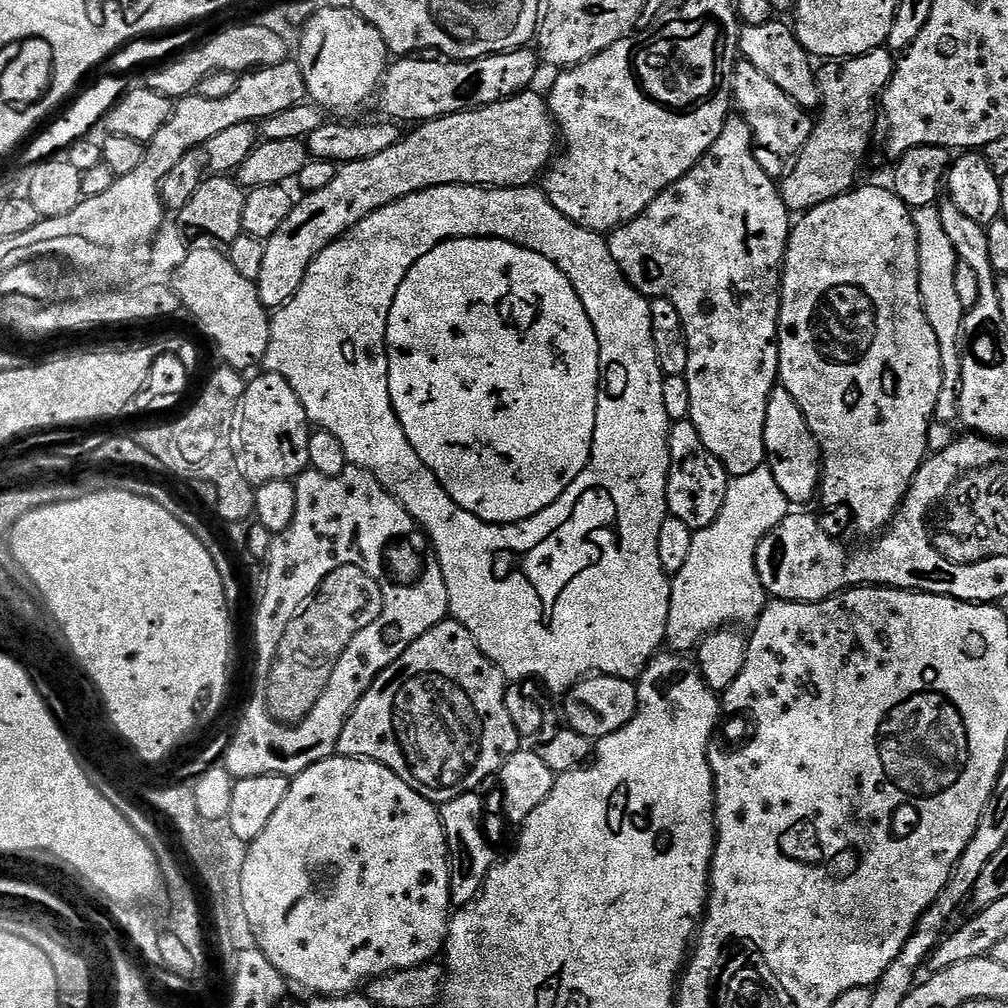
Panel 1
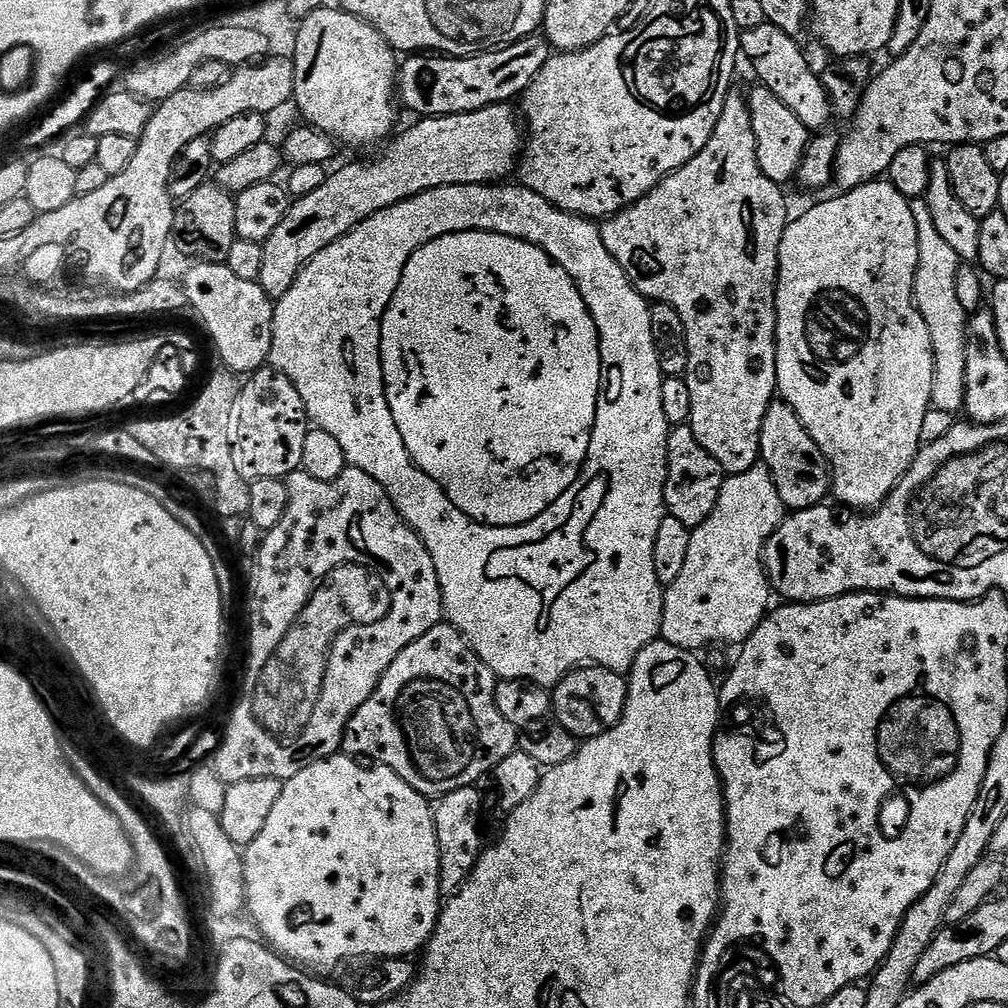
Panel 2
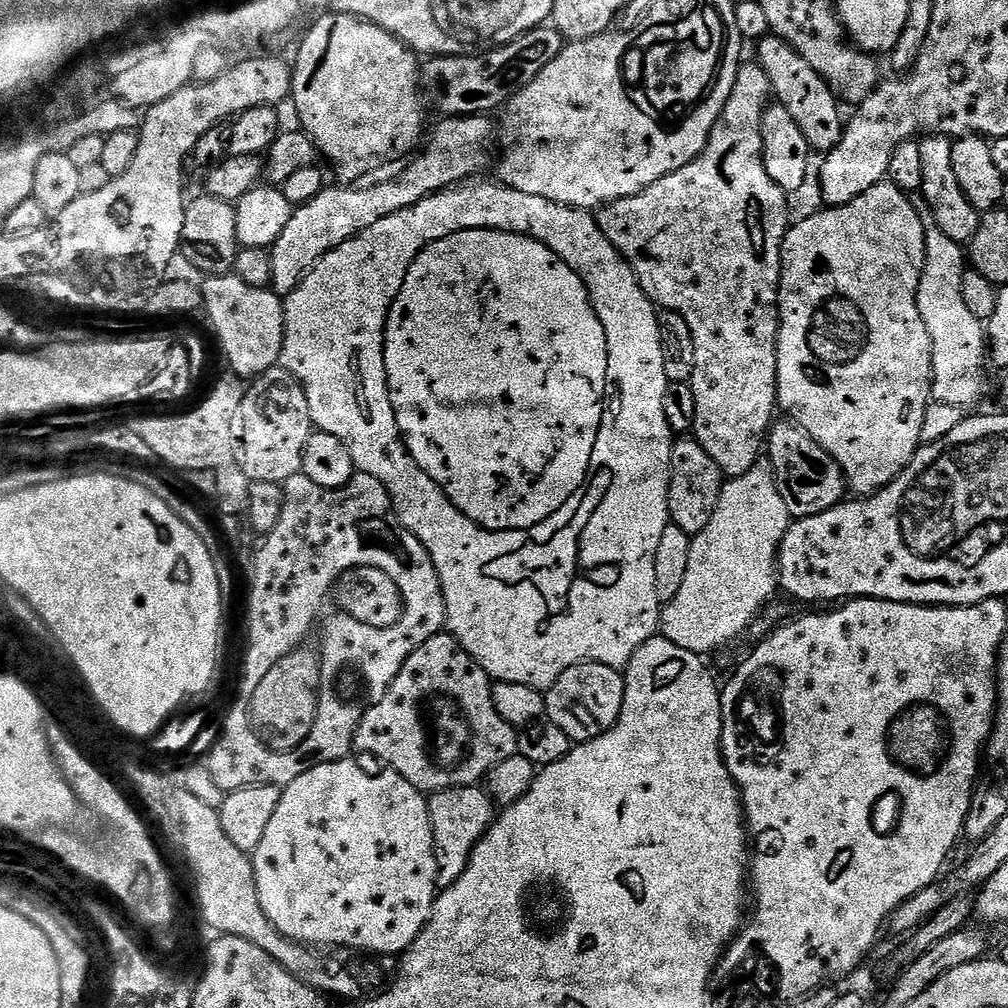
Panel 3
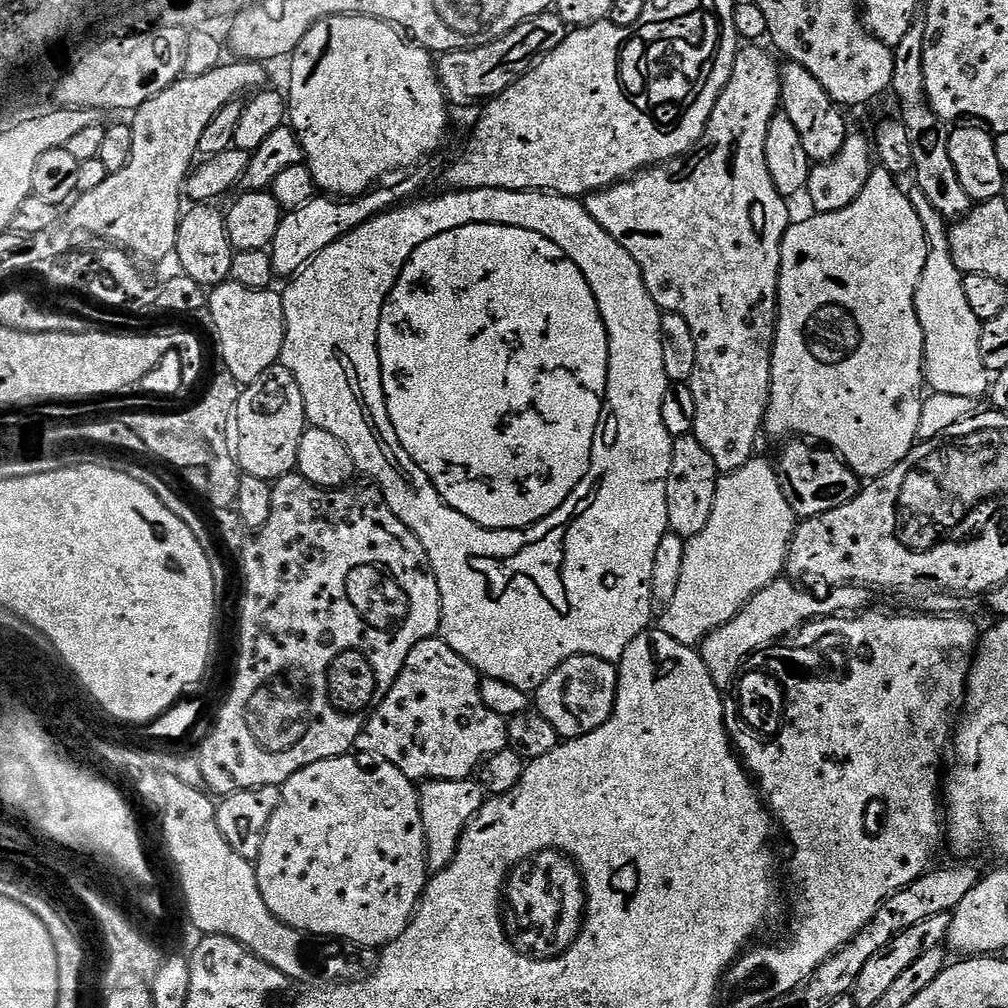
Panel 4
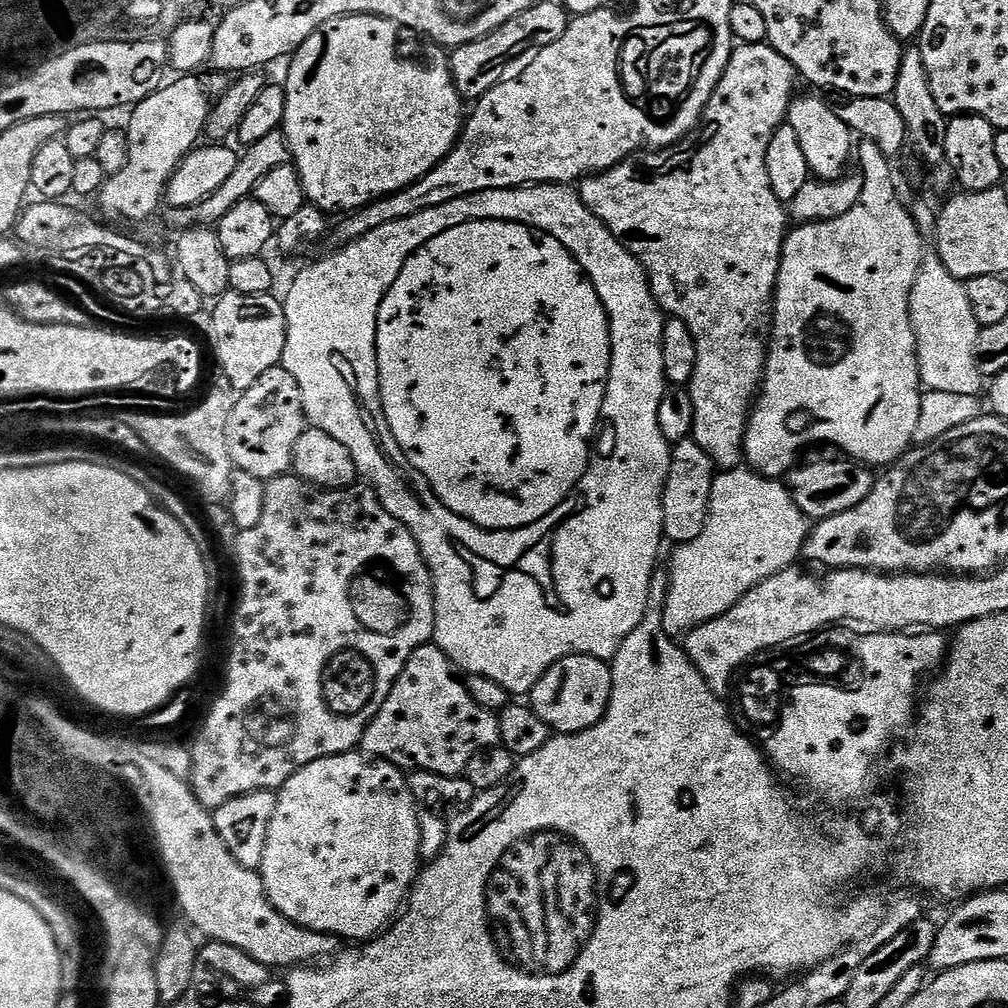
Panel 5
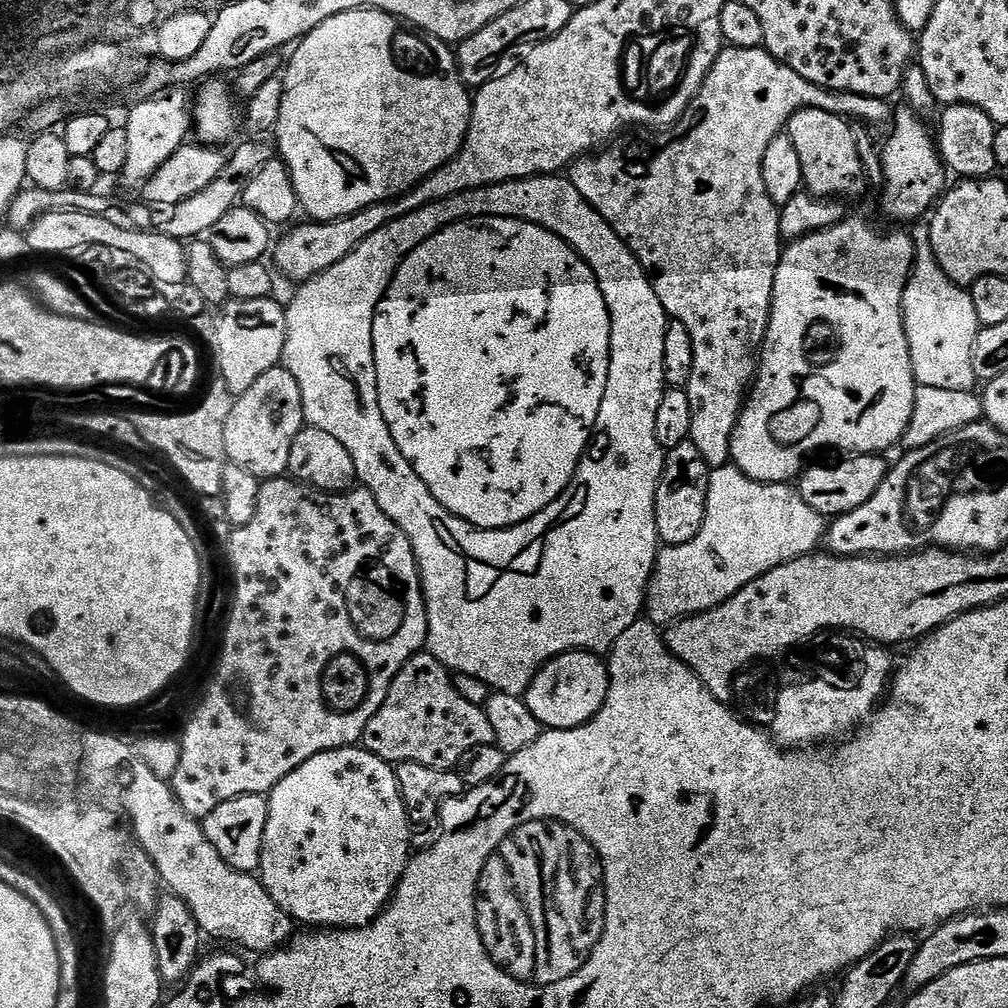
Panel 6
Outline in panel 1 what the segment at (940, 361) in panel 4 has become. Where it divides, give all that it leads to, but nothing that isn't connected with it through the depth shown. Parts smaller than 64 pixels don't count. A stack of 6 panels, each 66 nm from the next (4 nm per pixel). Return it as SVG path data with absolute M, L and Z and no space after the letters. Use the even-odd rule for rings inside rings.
M939 207L912 209L912 221L918 234L918 262L920 263L920 297L926 318L934 335L938 337L938 350L942 354L942 390L936 403L937 421L952 422L960 414L960 383L962 362L960 361L960 331L964 321L965 308L958 298L958 285L954 282L954 270L960 263L960 255L942 227Z

